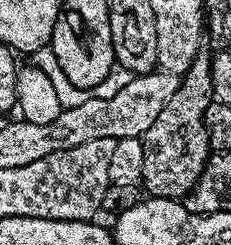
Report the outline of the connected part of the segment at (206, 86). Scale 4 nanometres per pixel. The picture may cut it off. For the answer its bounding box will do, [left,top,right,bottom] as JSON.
[141,38,215,199]

